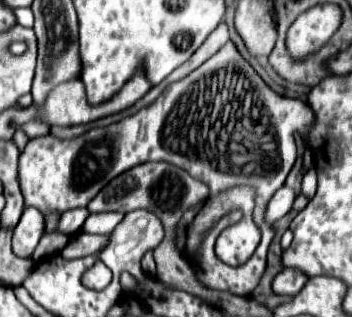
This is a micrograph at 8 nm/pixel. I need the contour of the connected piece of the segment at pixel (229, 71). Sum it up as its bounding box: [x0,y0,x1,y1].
[19,41,315,295]

